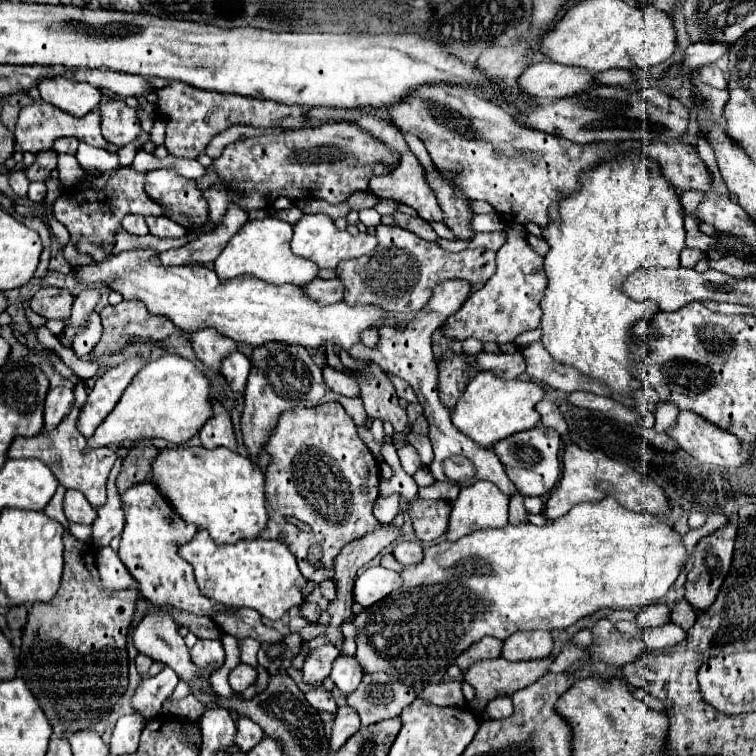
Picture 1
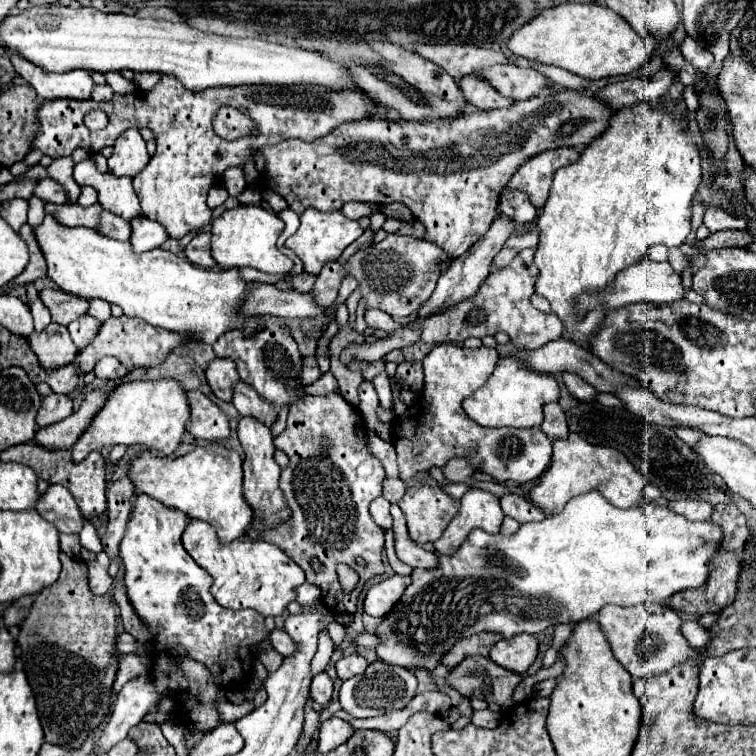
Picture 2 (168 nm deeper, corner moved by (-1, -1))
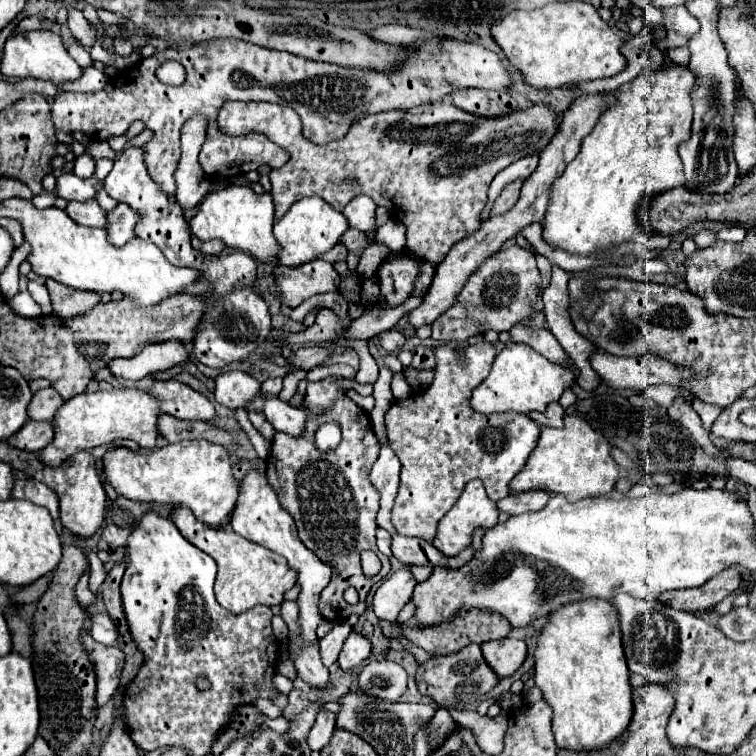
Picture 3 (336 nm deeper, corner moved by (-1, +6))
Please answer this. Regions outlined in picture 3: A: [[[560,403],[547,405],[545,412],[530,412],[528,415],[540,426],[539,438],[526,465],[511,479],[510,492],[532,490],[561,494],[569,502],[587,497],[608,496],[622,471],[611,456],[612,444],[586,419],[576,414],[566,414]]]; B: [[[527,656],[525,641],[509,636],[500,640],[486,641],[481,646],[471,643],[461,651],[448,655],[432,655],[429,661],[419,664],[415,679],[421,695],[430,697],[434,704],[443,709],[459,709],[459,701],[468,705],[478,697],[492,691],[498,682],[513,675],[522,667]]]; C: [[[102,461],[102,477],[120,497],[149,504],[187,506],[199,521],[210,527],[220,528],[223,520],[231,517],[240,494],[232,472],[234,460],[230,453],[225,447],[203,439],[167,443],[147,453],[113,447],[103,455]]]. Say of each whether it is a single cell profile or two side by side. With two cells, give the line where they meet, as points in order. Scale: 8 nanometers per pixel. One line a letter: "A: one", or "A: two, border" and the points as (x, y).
A: two, border (566, 414), (562, 418), (563, 424), (559, 427), (543, 424), (540, 426)
B: two, border (480, 646), (484, 661), (499, 680)
C: one

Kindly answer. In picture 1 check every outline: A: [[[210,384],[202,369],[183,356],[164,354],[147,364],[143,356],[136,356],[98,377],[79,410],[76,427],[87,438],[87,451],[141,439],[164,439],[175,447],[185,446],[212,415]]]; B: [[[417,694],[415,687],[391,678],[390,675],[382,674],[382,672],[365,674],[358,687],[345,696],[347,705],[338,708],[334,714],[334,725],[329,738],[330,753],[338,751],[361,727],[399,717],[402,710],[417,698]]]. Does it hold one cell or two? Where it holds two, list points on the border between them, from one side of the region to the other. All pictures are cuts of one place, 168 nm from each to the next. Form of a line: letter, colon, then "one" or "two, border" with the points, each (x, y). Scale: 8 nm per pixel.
A: two, border (145, 364), (131, 378), (129, 385), (113, 408), (87, 438)
B: two, border (346, 705), (357, 715), (361, 726)

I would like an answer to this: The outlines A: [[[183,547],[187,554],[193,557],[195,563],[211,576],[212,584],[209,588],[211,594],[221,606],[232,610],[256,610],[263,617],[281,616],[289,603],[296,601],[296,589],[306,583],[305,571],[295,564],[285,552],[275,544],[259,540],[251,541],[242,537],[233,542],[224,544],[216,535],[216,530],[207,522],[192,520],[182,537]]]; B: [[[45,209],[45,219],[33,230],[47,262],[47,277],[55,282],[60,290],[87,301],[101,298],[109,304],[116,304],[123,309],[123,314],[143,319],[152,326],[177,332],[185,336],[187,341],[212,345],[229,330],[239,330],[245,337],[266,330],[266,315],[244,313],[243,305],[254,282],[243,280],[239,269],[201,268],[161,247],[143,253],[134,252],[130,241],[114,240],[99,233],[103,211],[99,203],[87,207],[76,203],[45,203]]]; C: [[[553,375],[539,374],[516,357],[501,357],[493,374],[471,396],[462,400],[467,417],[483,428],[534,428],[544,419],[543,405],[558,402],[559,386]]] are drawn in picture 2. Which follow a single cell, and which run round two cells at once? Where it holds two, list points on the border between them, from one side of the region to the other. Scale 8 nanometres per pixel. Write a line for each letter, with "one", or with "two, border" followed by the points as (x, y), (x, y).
A: one
B: two, border (46, 213), (50, 213), (62, 224), (91, 227), (97, 231)
C: one

